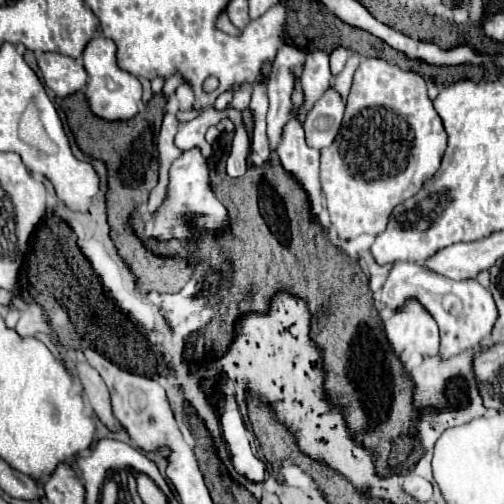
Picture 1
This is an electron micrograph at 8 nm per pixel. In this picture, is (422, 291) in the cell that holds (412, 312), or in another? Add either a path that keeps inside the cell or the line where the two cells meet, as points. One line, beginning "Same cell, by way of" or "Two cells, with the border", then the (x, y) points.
Two cells, with the border (379, 301), (385, 306), (385, 309), (393, 312), (403, 308), (406, 302), (416, 299), (438, 325), (440, 337), (439, 355)

